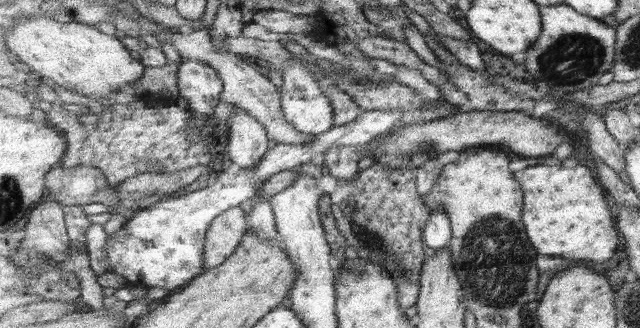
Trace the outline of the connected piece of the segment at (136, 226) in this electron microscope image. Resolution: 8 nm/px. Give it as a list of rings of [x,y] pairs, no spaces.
[[[405,110],[363,111],[353,122],[334,126],[327,132],[315,135],[311,143],[277,144],[269,149],[265,158],[253,168],[240,168],[231,178],[221,174],[215,184],[178,197],[162,198],[147,208],[137,211],[125,227],[108,235],[106,254],[108,270],[120,274],[128,286],[156,287],[176,292],[187,287],[196,277],[206,272],[206,236],[214,220],[227,210],[241,207],[253,198],[257,187],[265,184],[269,177],[281,172],[322,159],[327,150],[335,146],[357,146],[367,144],[379,135],[388,133],[406,116]]]

